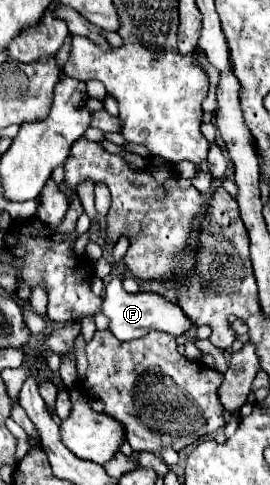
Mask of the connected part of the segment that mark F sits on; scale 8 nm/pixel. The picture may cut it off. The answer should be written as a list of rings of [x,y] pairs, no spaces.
[[[118,274],[116,278],[112,278],[110,284],[106,286],[106,296],[102,300],[102,312],[110,318],[110,330],[112,330],[112,334],[116,338],[120,338],[120,340],[136,340],[136,338],[142,338],[144,334],[148,334],[152,330],[166,332],[166,334],[178,338],[178,336],[182,336],[184,332],[188,332],[194,326],[178,304],[166,300],[164,296],[160,296],[156,292],[128,294],[122,288],[122,280],[124,280],[124,274]]]

